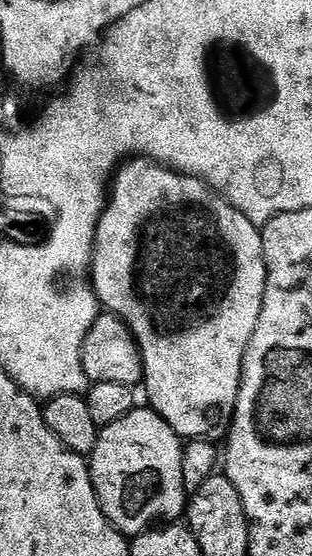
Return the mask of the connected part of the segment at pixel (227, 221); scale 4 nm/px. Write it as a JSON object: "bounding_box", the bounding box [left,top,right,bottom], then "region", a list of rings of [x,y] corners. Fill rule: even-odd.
{"bounding_box":[91,180,265,440],"region":[[[185,180],[189,182],[117,182],[113,186],[113,199],[97,226],[97,238],[92,239],[91,266],[95,272],[93,286],[97,301],[108,313],[125,321],[133,338],[137,341],[137,347],[141,350],[141,362],[143,365],[143,387],[149,393],[148,405],[183,440],[218,440],[224,439],[229,432],[229,426],[233,423],[233,413],[237,407],[237,397],[241,387],[241,369],[247,348],[251,344],[251,338],[255,328],[259,324],[259,316],[263,308],[263,296],[265,295],[265,257],[263,256],[262,231],[258,223],[247,220],[247,216],[240,214],[228,201],[216,202],[209,198],[204,202],[199,195],[207,190],[206,183],[201,180]],[[177,194],[193,194],[189,198],[189,210],[193,214],[209,214],[206,218],[192,218],[189,214],[181,214],[172,222],[161,214],[173,214],[177,210]],[[145,321],[154,322],[165,329],[165,334],[153,330],[149,338],[145,338]]]}

